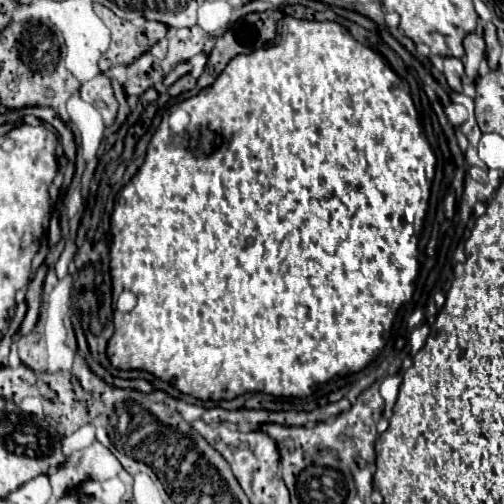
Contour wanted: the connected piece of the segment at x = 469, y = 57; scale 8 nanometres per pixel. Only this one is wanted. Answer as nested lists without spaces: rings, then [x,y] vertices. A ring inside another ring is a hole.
[[[469,32],[463,40],[465,46],[465,56],[463,56],[463,64],[465,64],[465,74],[469,80],[477,78],[477,70],[479,70],[479,62],[485,58],[485,42],[483,36],[479,36],[477,32]]]

